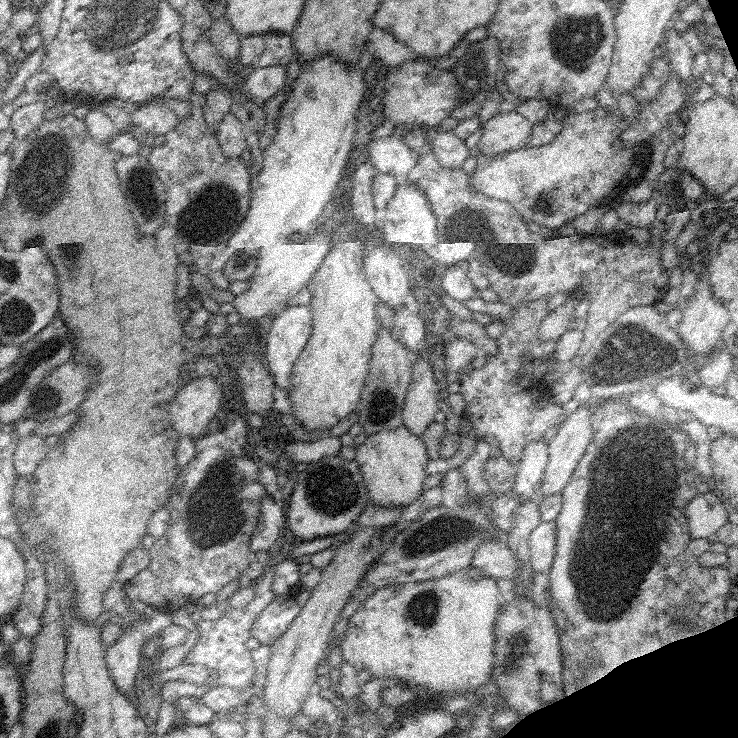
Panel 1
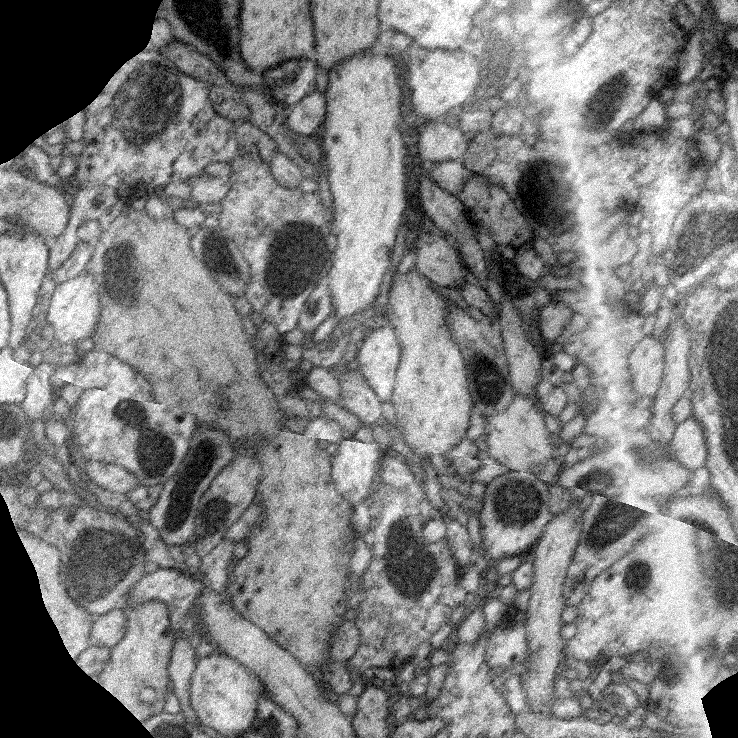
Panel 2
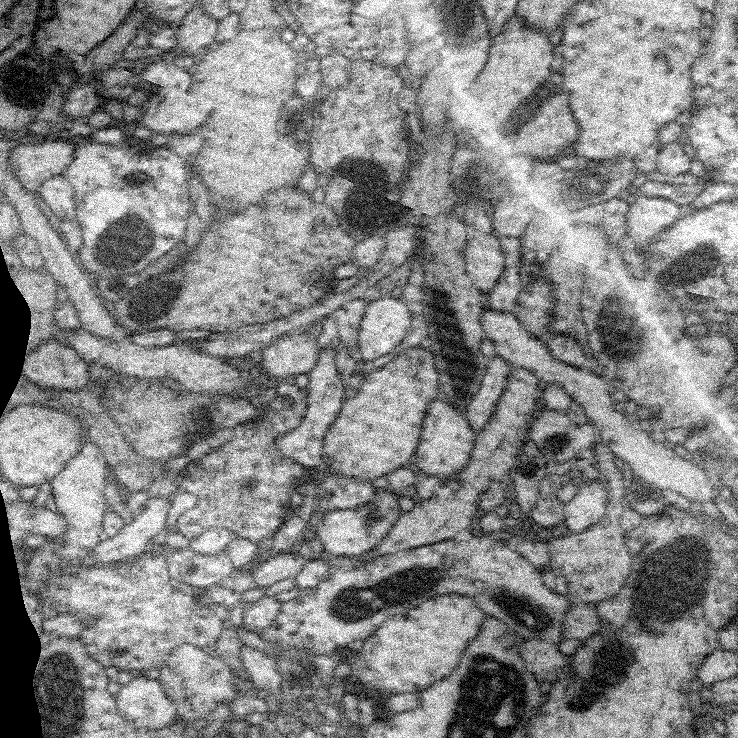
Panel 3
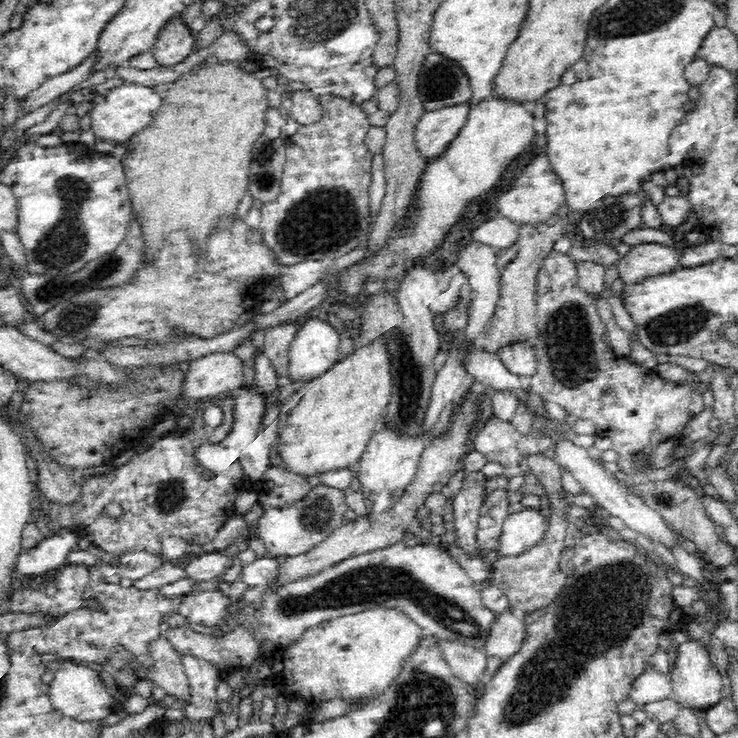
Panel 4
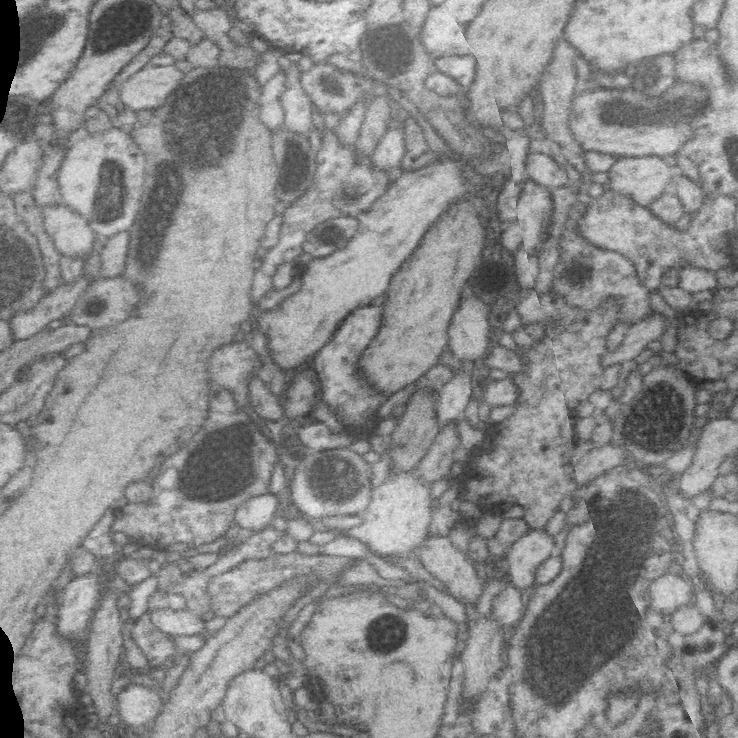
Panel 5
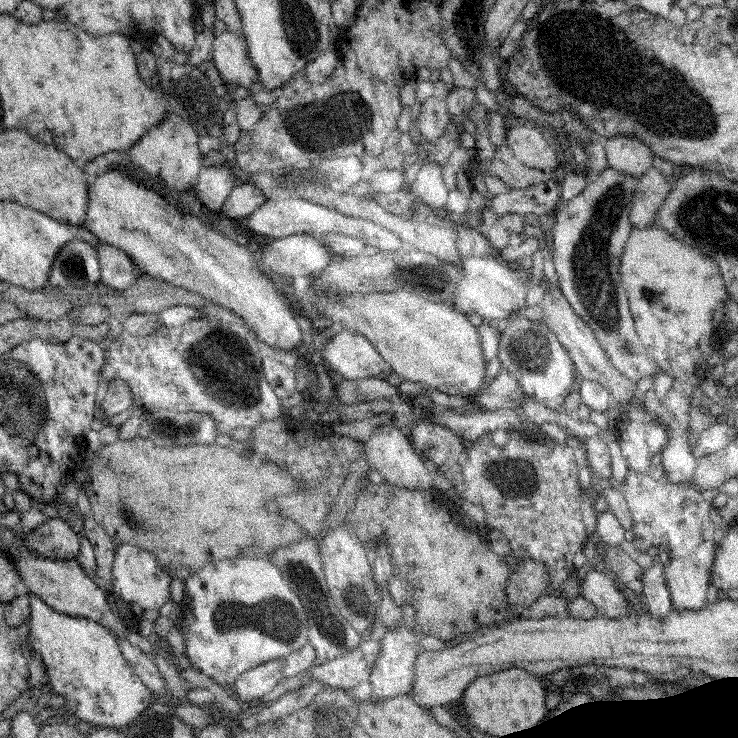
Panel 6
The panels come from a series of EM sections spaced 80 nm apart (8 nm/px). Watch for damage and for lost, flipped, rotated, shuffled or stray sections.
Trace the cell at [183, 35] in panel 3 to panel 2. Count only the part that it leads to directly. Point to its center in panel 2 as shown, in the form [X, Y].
[6, 194]

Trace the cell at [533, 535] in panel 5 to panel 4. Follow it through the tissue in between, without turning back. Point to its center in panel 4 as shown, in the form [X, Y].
[523, 530]

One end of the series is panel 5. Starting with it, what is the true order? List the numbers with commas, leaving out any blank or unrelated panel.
5, 1, 2, 6, 4, 3

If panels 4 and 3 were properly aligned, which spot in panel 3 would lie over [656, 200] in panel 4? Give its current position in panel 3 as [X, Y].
[656, 149]

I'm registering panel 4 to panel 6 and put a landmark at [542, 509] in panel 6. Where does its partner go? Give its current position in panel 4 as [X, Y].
[137, 518]

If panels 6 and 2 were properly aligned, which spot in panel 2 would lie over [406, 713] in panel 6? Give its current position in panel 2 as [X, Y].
[153, 614]

